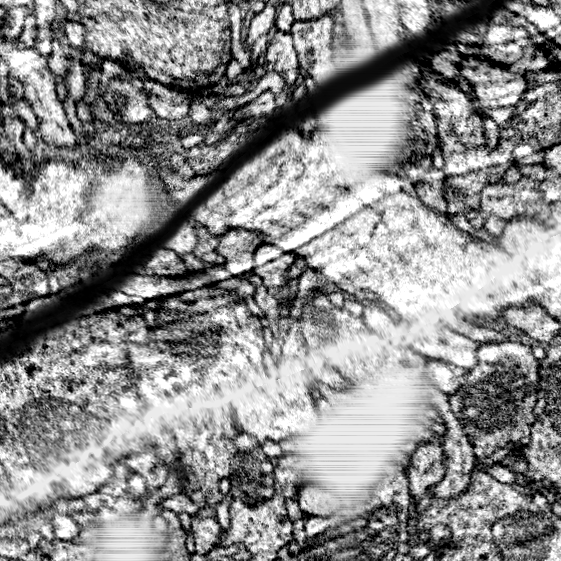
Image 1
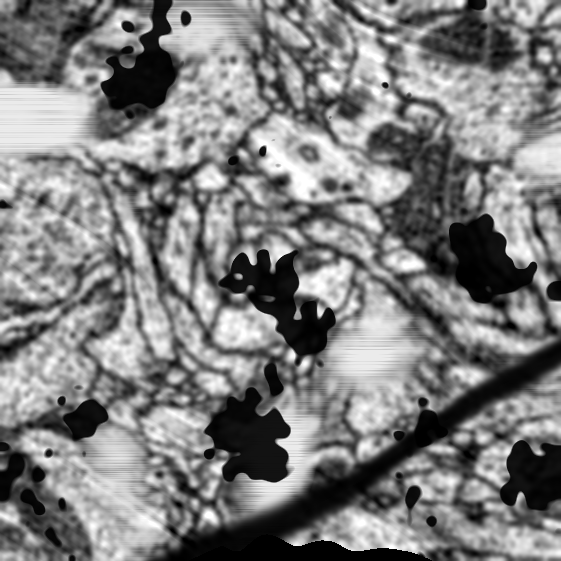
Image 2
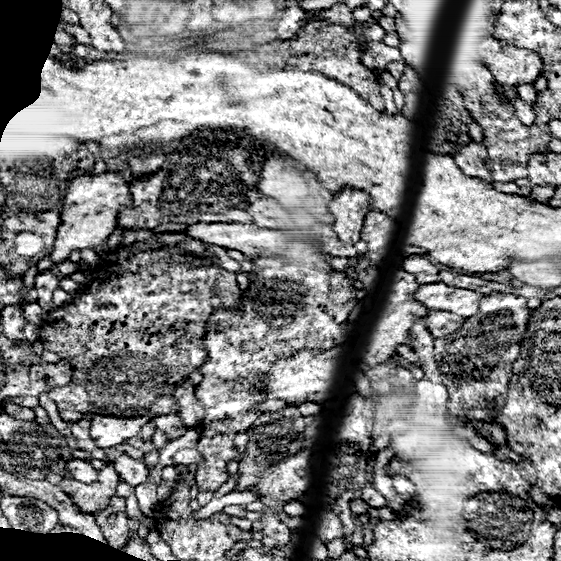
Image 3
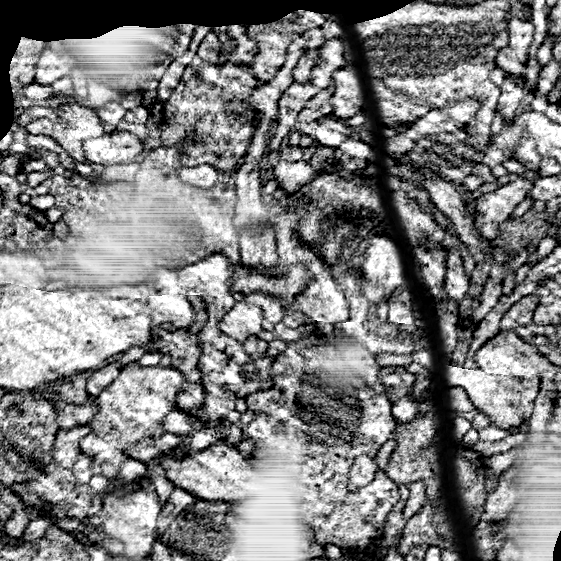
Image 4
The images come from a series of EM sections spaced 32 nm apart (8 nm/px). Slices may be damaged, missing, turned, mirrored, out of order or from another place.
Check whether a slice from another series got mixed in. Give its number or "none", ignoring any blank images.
2

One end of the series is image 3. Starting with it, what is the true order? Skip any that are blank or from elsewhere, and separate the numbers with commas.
3, 1, 4

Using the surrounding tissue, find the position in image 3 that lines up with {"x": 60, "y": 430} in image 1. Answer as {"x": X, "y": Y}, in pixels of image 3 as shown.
{"x": 126, "y": 376}

